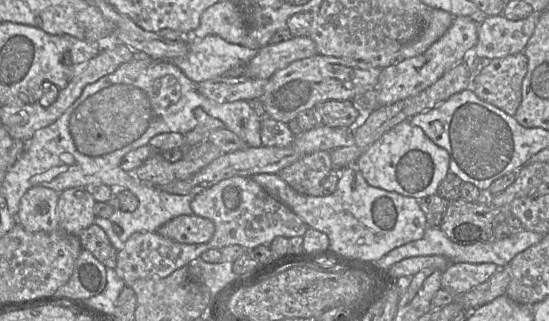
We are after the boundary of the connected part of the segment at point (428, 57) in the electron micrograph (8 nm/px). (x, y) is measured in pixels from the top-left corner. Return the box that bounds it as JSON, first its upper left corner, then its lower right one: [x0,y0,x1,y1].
[376,16,479,105]

